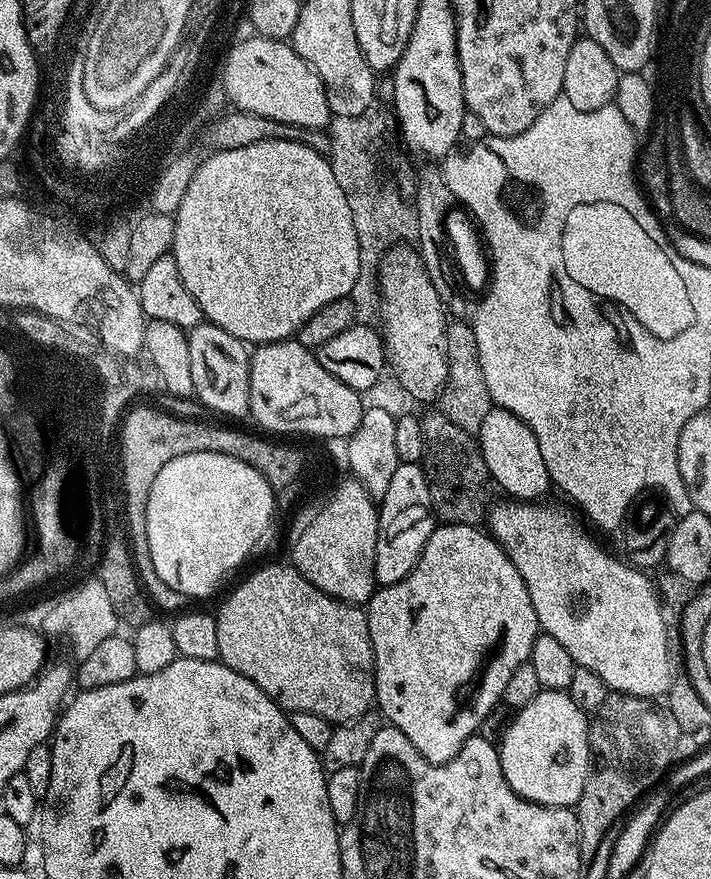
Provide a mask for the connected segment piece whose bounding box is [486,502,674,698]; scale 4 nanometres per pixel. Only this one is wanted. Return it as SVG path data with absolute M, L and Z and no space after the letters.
M548 502L504 503L508 504L496 504L493 508L491 505L491 507L487 509L486 528L492 539L497 540L498 543L504 547L504 552L510 558L510 562L514 562L518 574L522 574L522 578L526 582L526 590L530 594L530 602L534 602L534 614L542 631L546 634L550 634L550 638L555 638L555 640L569 652L570 658L574 658L576 665L586 670L594 670L594 674L598 674L598 678L602 678L602 682L606 682L606 686L612 692L625 692L631 696L642 696L645 698L667 697L668 689L671 688L674 683L674 675L672 676L672 656L668 653L668 624L664 621L664 612L666 613L666 610L659 598L657 585L653 583L653 581L651 584L651 582L644 577L647 575L645 575L641 569L633 568L631 564L625 562L619 555L617 555L618 557L611 556L611 554L587 532L589 529L585 527L583 523L580 525L562 505L544 504Z

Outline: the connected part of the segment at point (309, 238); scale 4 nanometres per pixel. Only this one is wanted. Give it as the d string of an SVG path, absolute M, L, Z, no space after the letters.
M293 140L254 142L254 146L238 146L238 150L213 151L211 155L197 163L194 178L190 178L190 186L186 186L186 194L182 194L182 202L174 214L176 226L170 255L178 262L178 274L182 274L186 290L194 294L198 306L204 312L205 321L222 326L226 334L234 334L234 338L243 340L249 346L295 337L300 327L311 316L318 314L318 310L322 310L326 302L351 296L352 287L360 273L358 230L354 230L354 214L350 210L350 202L346 202L346 194L342 186L338 186L338 178L334 178L332 161L325 153L315 152L310 146Z

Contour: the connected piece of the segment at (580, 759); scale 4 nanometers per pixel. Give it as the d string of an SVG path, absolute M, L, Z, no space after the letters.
M541 690L534 702L513 715L510 730L498 745L502 774L522 798L555 808L572 808L582 794L590 771L589 717L568 697L567 691Z

